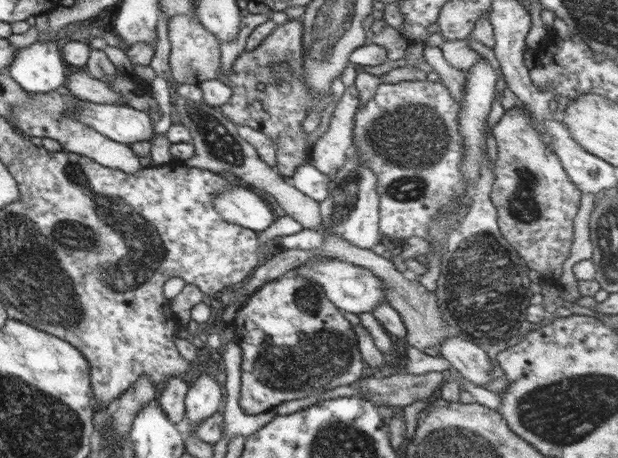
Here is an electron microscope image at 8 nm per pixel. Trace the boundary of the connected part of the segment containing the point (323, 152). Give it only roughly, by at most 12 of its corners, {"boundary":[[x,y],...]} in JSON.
{"boundary":[[346,87],[308,161],[330,181],[353,147],[359,92]]}

